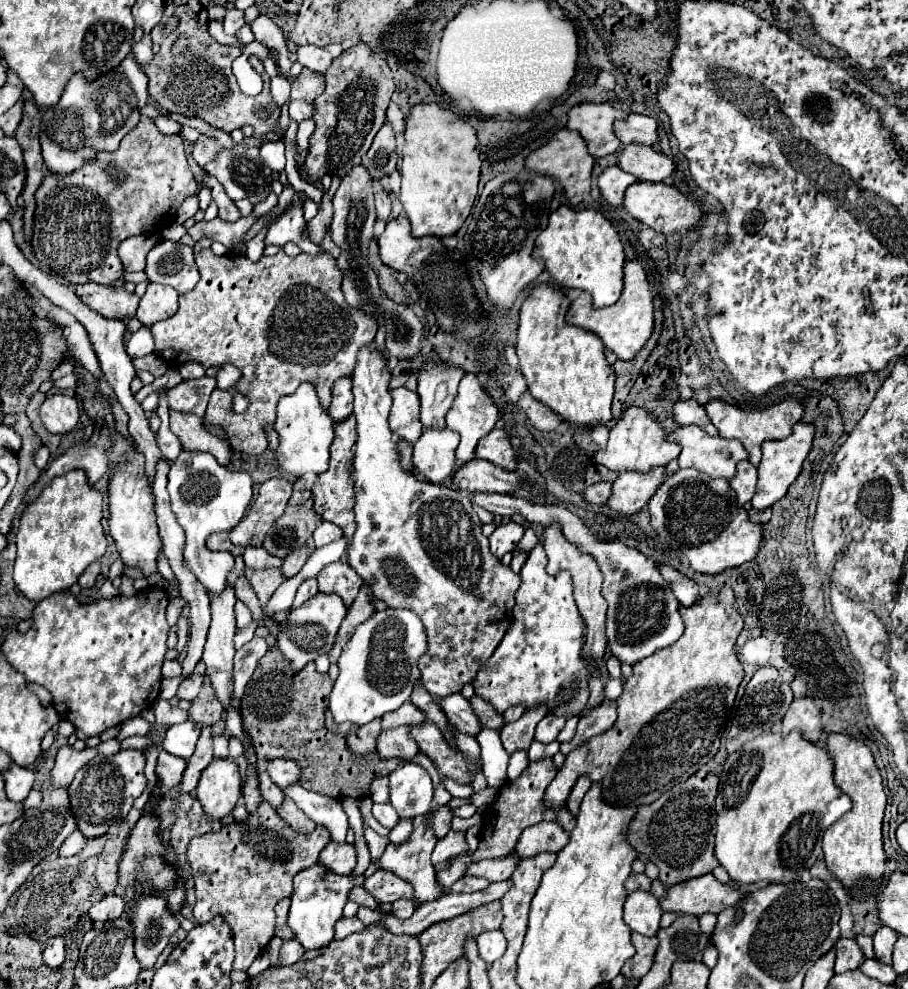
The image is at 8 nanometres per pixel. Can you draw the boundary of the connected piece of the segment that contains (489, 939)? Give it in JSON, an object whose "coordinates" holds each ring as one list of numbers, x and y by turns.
{"coordinates":[[491,930,491,932,483,932,477,936,477,946,479,946,479,956,487,964,493,964,497,958,503,956,507,948,507,940,501,930]]}

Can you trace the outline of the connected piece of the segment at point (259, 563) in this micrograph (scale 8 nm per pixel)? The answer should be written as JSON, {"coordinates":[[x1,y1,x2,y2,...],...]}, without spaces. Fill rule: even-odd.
{"coordinates":[[247,546,243,552,243,560,245,566,261,570,265,568,280,568,283,564,283,559,271,556,269,552,265,552,263,548,255,548,255,546]]}

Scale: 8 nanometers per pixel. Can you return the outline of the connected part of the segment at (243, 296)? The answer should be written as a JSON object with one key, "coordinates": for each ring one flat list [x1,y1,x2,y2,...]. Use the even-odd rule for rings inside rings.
{"coordinates":[[205,248,197,252,195,262,201,280,191,292,179,296,177,314,153,324,151,328,155,338,155,354,169,366,181,366,187,362,197,362,203,368,227,362,235,364,243,374,241,380,231,390,215,390,211,394,203,420,207,424,223,428,233,450,245,454,263,454,269,444,265,426,275,422,277,400,285,394,295,392,301,382,311,382,315,384,323,410,329,410,333,382,337,378,353,374,355,356,363,344,373,344,377,322,359,306,349,306,345,302,341,292,343,272,339,272,339,266,329,252,323,252,319,256,299,254,295,258,289,258,283,250,279,250,275,256,263,256,261,260,251,262,243,254,231,252,225,256,215,256,211,248],[237,392,249,400,247,410,241,414,233,410,233,396]]}

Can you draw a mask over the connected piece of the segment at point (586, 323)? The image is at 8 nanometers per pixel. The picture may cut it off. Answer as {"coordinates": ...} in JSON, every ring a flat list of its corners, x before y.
{"coordinates":[[627,262,625,264,625,288,621,298,603,308,591,308,591,296,583,292,575,302,571,302,571,308,567,312,567,322,581,326,585,330,595,332,607,350,615,352,621,360,633,360,637,352,647,344,651,330,653,330,653,294,647,282,647,270,639,262]]}

